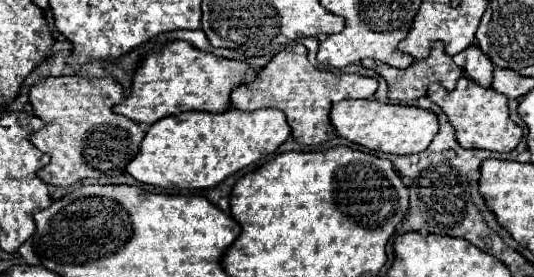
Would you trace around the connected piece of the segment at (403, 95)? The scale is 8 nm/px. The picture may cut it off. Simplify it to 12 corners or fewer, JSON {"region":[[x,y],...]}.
{"region":[[439,41],[407,69],[377,63],[389,99],[407,103],[431,83],[453,89],[463,75]]}

